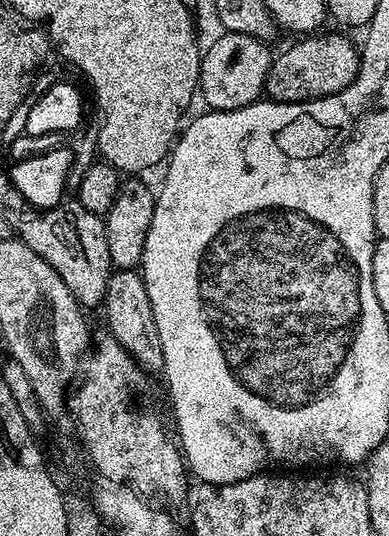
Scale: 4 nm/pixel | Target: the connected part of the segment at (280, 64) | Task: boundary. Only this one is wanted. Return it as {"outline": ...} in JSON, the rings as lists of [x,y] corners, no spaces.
{"outline":[[[343,31],[328,32],[323,34],[308,34],[297,44],[289,46],[285,52],[277,51],[272,57],[272,65],[266,74],[266,82],[264,83],[264,96],[269,100],[273,100],[275,104],[301,104],[302,102],[310,102],[311,100],[320,100],[323,96],[330,94],[338,94],[342,90],[346,90],[346,86],[350,86],[354,82],[354,78],[360,69],[360,53],[361,49],[352,45],[352,40]]]}

